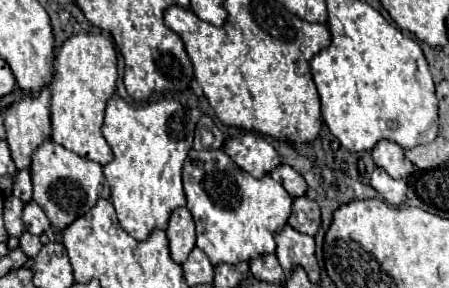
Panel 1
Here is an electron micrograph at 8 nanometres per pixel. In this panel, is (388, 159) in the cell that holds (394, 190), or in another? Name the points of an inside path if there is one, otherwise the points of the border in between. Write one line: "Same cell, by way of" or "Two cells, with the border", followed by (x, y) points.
Two cells, with the border (377, 166), (384, 169), (384, 171), (386, 171), (386, 173), (388, 173), (388, 175), (390, 175), (390, 177), (393, 177), (394, 179), (406, 179)

